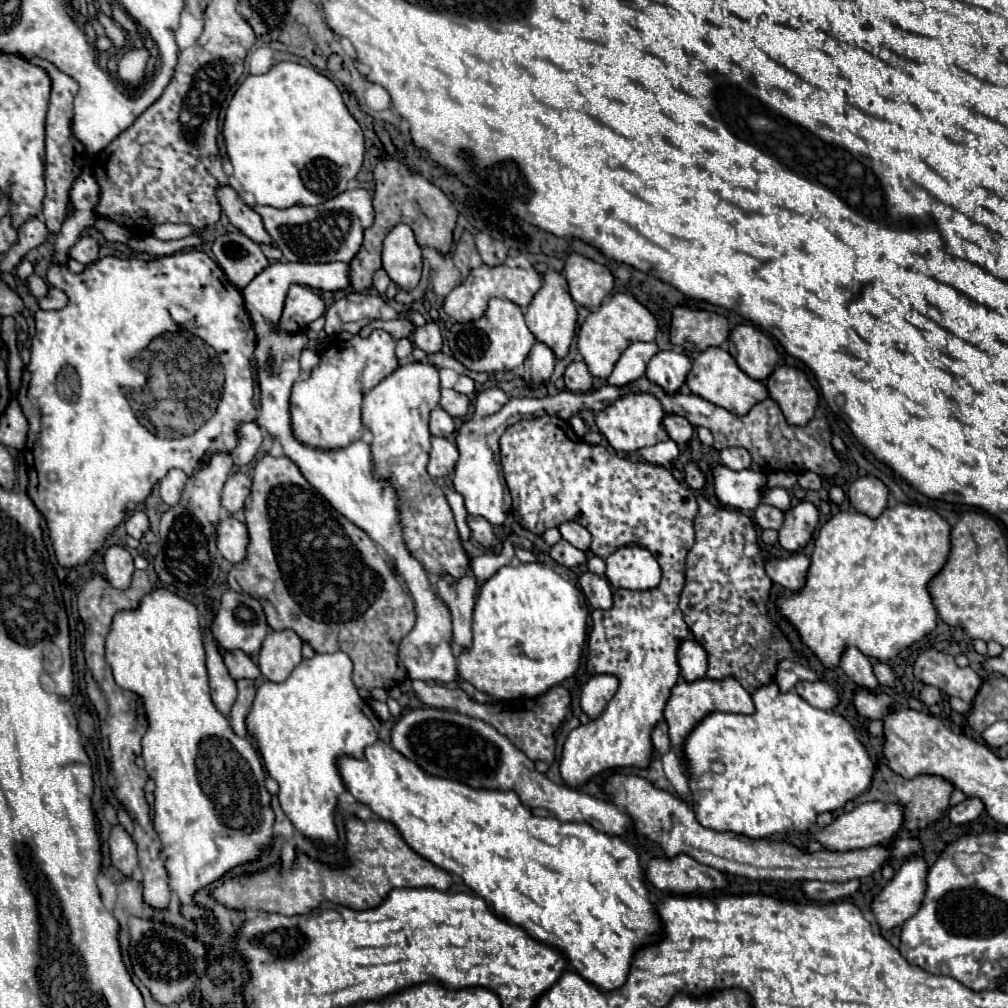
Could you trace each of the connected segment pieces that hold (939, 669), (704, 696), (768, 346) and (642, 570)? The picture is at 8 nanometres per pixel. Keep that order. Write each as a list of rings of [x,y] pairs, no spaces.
[[[927,649],[917,657],[915,677],[967,703],[973,701],[981,687],[981,677],[971,667],[959,667],[951,655],[935,649]]]
[[[699,679],[699,681],[693,681],[693,683],[677,683],[673,689],[671,689],[671,697],[667,701],[667,707],[665,707],[665,721],[669,725],[669,739],[671,739],[671,749],[677,753],[679,761],[685,763],[685,753],[683,753],[683,747],[685,747],[685,739],[689,737],[689,733],[709,715],[709,713],[715,713],[715,711],[721,711],[721,713],[741,713],[741,715],[751,715],[755,711],[755,705],[753,705],[753,699],[751,695],[733,679],[723,679],[723,681],[711,681],[711,679]]]
[[[737,325],[731,331],[729,353],[739,369],[755,381],[765,381],[779,359],[773,341],[751,325]]]
[[[621,547],[605,559],[607,581],[617,589],[653,589],[661,581],[661,567],[643,547]]]

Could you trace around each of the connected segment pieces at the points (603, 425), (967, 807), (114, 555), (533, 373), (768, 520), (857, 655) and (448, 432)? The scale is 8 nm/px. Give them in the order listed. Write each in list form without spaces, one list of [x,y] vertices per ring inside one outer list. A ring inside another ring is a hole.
[[[649,393],[625,395],[617,399],[613,405],[609,405],[607,409],[595,413],[595,423],[599,431],[609,441],[609,445],[619,453],[635,453],[643,447],[651,447],[655,443],[667,441],[669,435],[665,433],[663,419],[665,419],[665,411],[661,403],[657,401],[655,395],[649,395]]]
[[[965,799],[963,803],[949,809],[949,819],[955,825],[963,825],[963,823],[977,819],[981,815],[981,811],[983,811],[983,803],[979,799]]]
[[[111,545],[105,551],[105,571],[107,571],[107,581],[115,589],[127,589],[131,585],[131,575],[135,571],[133,567],[133,557],[125,547]]]
[[[535,343],[523,363],[523,369],[525,369],[523,379],[531,387],[537,387],[539,383],[547,381],[553,375],[553,367],[555,367],[553,351],[543,343]]]
[[[759,505],[755,509],[755,523],[761,529],[775,529],[779,531],[783,525],[783,513],[771,505]]]
[[[849,647],[843,657],[841,657],[841,669],[845,671],[845,675],[861,689],[865,691],[877,691],[879,681],[873,673],[873,665],[869,661],[869,657],[865,657],[859,649]]]
[[[435,407],[429,417],[429,431],[433,437],[451,437],[455,433],[455,423],[449,413],[441,407]]]

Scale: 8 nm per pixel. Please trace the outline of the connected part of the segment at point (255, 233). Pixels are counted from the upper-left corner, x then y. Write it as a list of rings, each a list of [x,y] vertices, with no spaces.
[[[219,187],[217,197],[219,197],[219,203],[221,203],[225,215],[241,233],[245,233],[255,243],[263,243],[263,245],[273,243],[269,233],[263,229],[261,217],[253,209],[249,209],[245,203],[239,201],[233,187]]]

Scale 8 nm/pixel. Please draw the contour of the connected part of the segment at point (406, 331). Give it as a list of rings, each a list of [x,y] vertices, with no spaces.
[[[373,319],[367,327],[361,329],[361,337],[369,337],[371,331],[375,329],[383,329],[387,331],[393,339],[403,339],[403,337],[411,337],[415,325],[409,319],[393,319],[393,321],[383,321],[383,319]]]

